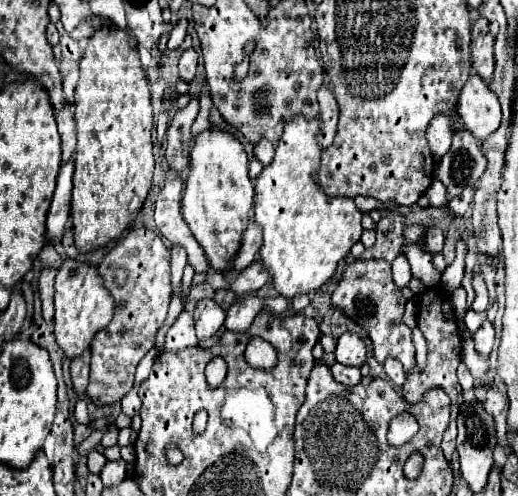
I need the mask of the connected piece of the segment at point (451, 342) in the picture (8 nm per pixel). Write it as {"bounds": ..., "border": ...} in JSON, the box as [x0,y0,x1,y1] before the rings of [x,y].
{"bounds":[402,286,462,462],"border":[[[444,286],[426,288],[422,294],[418,294],[416,302],[418,302],[418,328],[422,330],[422,334],[428,342],[428,364],[426,364],[424,372],[408,372],[406,384],[402,386],[402,396],[406,402],[416,404],[432,388],[442,388],[448,394],[448,398],[452,400],[452,404],[450,404],[452,416],[450,416],[450,424],[448,424],[444,438],[442,438],[442,450],[444,450],[446,460],[450,462],[452,454],[456,450],[456,416],[458,416],[458,408],[462,404],[462,388],[460,388],[458,378],[456,378],[456,368],[462,362],[462,358],[460,358],[462,340],[458,334],[458,324],[456,324],[456,314],[454,314],[452,302],[450,302],[450,294]]]}

